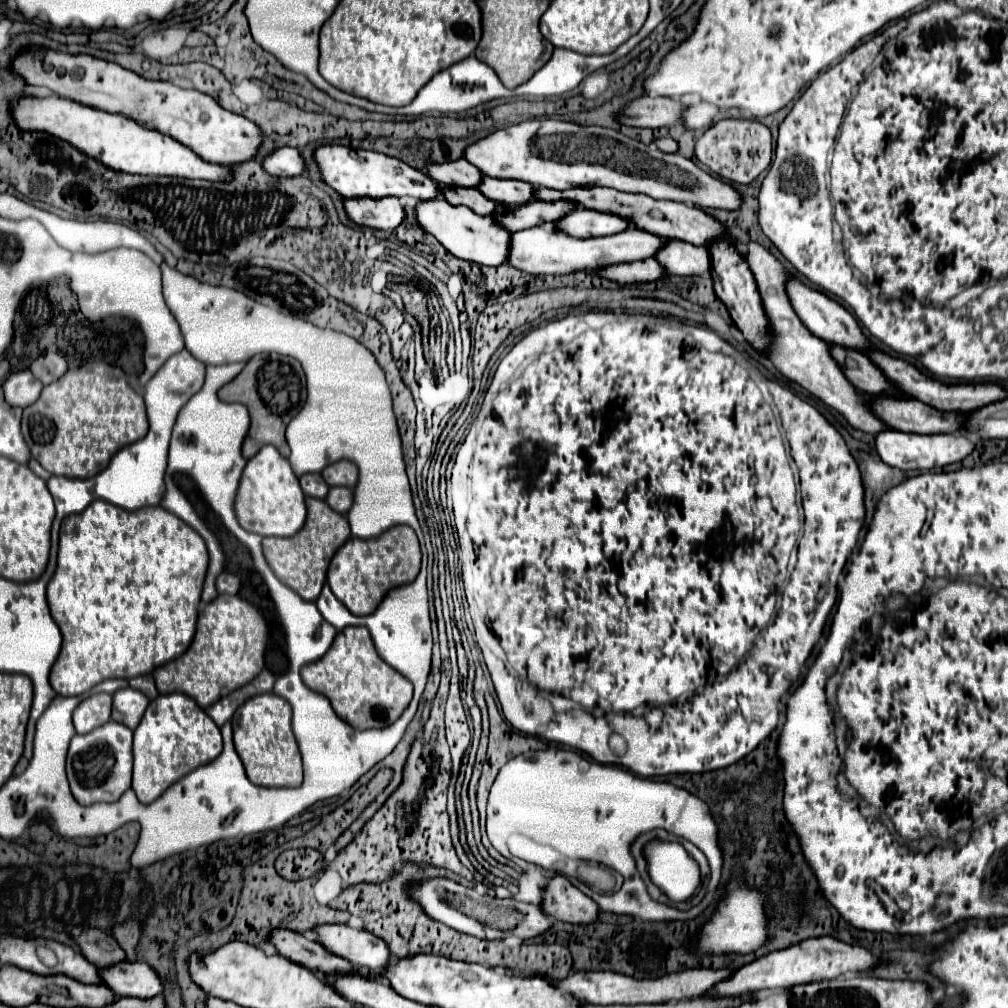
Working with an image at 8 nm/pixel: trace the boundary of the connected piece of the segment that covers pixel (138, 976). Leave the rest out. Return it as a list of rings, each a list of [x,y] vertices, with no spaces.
[[[117,962],[109,968],[99,968],[101,982],[117,996],[153,998],[161,994],[163,986],[159,976],[145,962]]]

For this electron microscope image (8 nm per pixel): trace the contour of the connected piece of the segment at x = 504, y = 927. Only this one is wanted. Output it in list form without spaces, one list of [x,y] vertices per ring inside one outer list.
[[[443,876],[411,880],[409,884],[405,884],[405,894],[411,900],[417,900],[417,904],[421,904],[421,910],[429,918],[433,918],[449,928],[455,928],[459,932],[465,932],[465,934],[471,934],[477,938],[485,938],[485,940],[507,938],[507,934],[513,932],[521,920],[525,920],[525,914],[527,914],[527,928],[529,928],[527,938],[543,934],[551,926],[549,920],[543,916],[541,908],[535,904],[521,904],[515,900],[499,900],[489,894],[479,894],[477,890],[465,888],[465,886],[457,884],[455,880],[443,878]]]

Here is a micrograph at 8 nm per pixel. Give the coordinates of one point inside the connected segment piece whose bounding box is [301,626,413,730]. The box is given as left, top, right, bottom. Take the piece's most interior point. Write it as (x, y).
(364, 691)

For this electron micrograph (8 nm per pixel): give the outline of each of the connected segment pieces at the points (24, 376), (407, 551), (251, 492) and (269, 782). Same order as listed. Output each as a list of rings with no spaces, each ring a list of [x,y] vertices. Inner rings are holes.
[[[29,370],[15,372],[3,382],[5,400],[13,406],[19,406],[19,408],[25,408],[25,406],[33,404],[39,398],[41,388],[43,388],[43,384],[35,376],[33,376],[33,382],[31,382],[31,372]]]
[[[393,526],[379,538],[355,538],[351,536],[333,556],[327,572],[327,582],[333,594],[349,608],[351,614],[371,614],[383,596],[401,584],[409,584],[417,578],[421,566],[419,540],[411,526]]]
[[[263,446],[247,460],[235,496],[235,514],[241,528],[259,536],[293,536],[301,530],[305,522],[305,496],[289,460],[283,458],[275,446]]]
[[[257,694],[237,708],[237,724],[233,724],[233,742],[239,758],[243,760],[247,778],[257,786],[293,788],[303,782],[301,756],[291,732],[291,706],[281,696]]]

